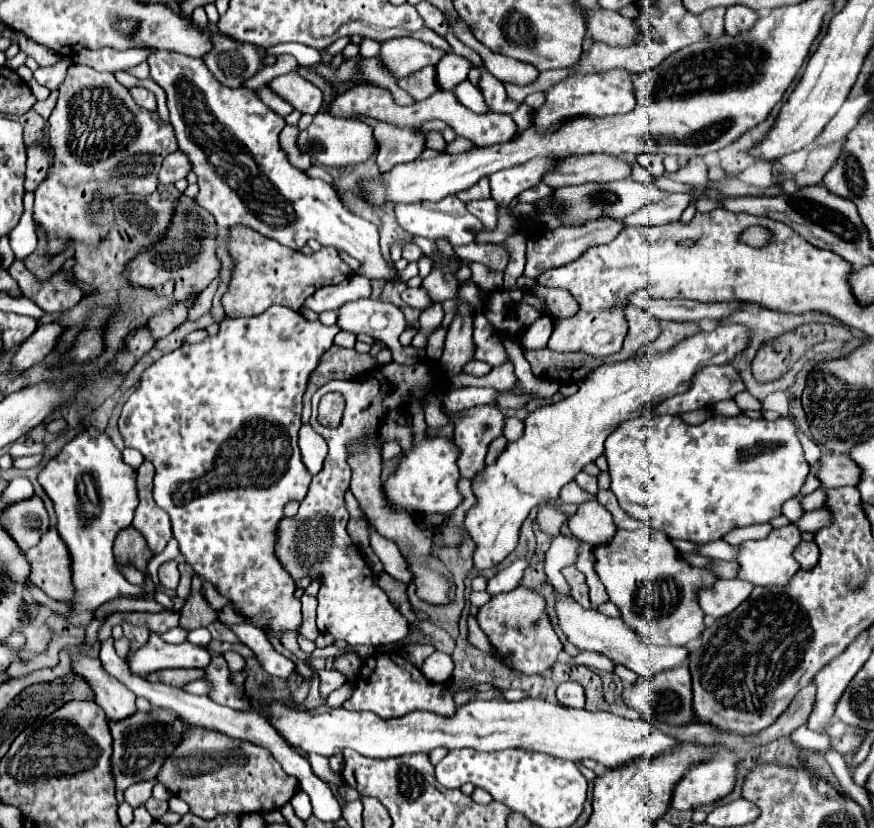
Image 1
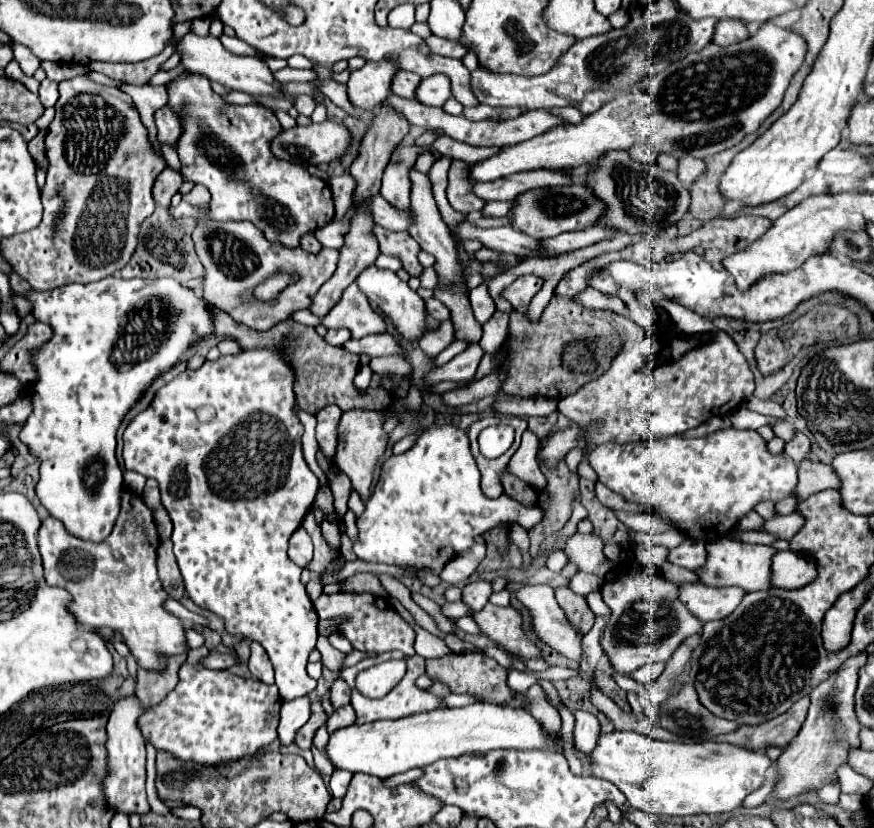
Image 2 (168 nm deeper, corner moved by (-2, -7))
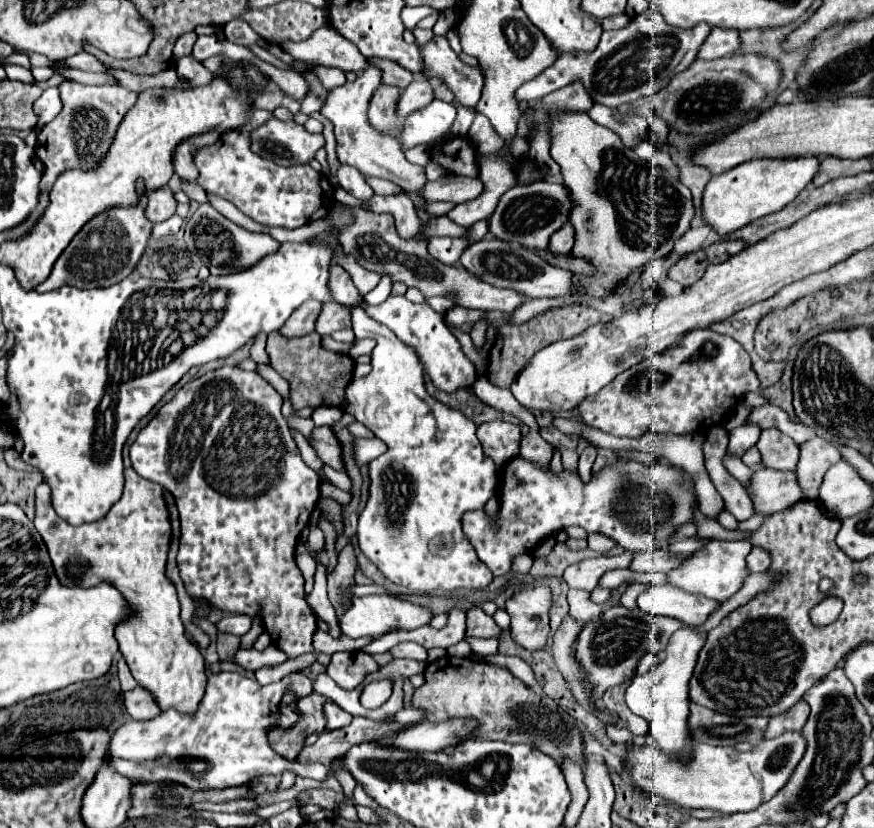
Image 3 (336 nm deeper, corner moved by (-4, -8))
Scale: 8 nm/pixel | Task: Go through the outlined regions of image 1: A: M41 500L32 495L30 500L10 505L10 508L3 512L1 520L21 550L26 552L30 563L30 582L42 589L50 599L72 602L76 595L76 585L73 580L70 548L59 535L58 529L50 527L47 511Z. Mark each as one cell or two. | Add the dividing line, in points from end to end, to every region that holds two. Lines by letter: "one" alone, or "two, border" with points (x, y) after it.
A: two, border (49, 526), (39, 540), (25, 551)

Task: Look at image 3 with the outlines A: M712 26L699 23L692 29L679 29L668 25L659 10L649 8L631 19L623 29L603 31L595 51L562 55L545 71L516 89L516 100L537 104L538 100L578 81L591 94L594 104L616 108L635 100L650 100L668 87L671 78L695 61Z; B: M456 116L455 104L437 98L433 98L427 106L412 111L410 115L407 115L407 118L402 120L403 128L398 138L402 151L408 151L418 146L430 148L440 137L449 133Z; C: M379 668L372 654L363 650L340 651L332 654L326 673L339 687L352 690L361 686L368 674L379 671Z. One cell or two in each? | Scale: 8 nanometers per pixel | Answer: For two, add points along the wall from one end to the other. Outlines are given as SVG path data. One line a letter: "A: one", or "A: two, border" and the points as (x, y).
A: one
B: one
C: one

